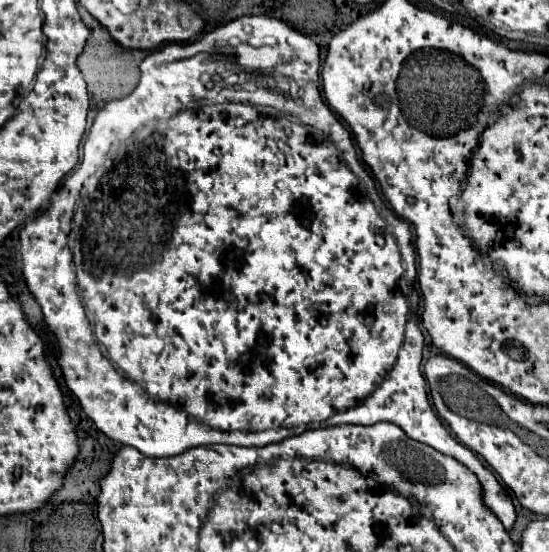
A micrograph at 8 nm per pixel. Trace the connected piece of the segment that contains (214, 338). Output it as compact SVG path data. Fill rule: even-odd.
M242 16L237 19L232 20L220 26L220 28L216 28L216 30L212 30L211 32L205 33L202 35L202 38L198 38L193 42L186 43L175 43L172 42L170 44L166 44L162 47L162 49L157 49L151 52L140 64L140 70L142 70L142 76L140 76L140 84L136 86L136 90L132 92L132 94L128 94L126 98L120 98L120 100L114 100L114 102L108 102L98 114L96 114L96 118L94 118L94 124L92 124L92 130L90 130L90 134L88 134L88 140L86 140L86 144L84 144L84 152L82 152L82 162L78 164L78 168L62 182L62 186L52 194L52 200L50 200L50 206L48 206L48 210L44 212L44 216L34 216L32 220L28 220L28 222L24 222L24 226L20 228L20 248L22 248L22 272L24 272L24 278L26 278L26 284L28 284L28 288L30 288L30 292L36 296L36 300L38 300L38 304L42 306L42 312L44 312L44 320L46 320L46 324L48 324L48 328L56 334L56 338L58 338L58 342L60 342L60 358L58 358L58 364L60 364L60 368L62 368L62 374L64 374L64 380L66 380L66 384L68 384L68 388L74 392L74 396L80 400L80 406L82 406L82 410L88 414L88 418L92 418L92 422L96 424L96 428L98 430L102 430L110 440L114 440L114 442L120 442L120 444L124 444L124 446L132 446L132 448L138 448L144 456L150 456L150 458L162 458L162 456L178 456L178 454L182 454L182 452L186 452L186 450L190 450L190 448L198 448L198 446L212 446L212 444L234 444L234 446L266 446L266 444L272 444L272 442L280 442L280 440L284 440L284 438L288 438L288 436L294 436L294 434L300 434L302 430L306 430L308 426L304 426L304 428L294 428L294 426L300 426L300 424L310 424L312 420L324 420L324 422L320 422L318 424L318 428L326 428L326 426L336 426L336 424L360 424L360 426L370 426L370 424L376 424L376 422L392 422L392 424L396 424L396 426L400 426L404 432L406 432L406 436L408 438L412 438L412 440L416 440L416 442L422 442L422 444L428 444L428 446L432 446L434 450L438 450L438 452L442 452L442 454L446 454L446 456L452 456L454 460L458 460L460 464L464 464L470 472L474 472L476 474L476 478L478 478L478 482L480 482L480 486L482 486L482 502L484 502L484 506L486 508L490 508L494 514L496 514L496 518L504 524L504 528L508 530L508 528L512 528L512 524L514 524L514 518L516 518L516 512L514 512L514 504L510 502L510 496L508 496L508 492L500 486L500 482L496 480L496 476L488 470L488 468L484 468L484 464L466 448L466 446L462 446L460 442L456 442L452 436L450 436L450 432L442 426L442 422L440 422L440 418L436 416L436 412L432 410L432 406L430 406L430 402L428 402L428 394L426 394L426 380L424 380L424 376L422 372L420 372L420 362L422 362L423 358L423 349L424 349L424 337L422 334L421 326L416 316L409 316L410 314L410 300L408 300L408 296L410 296L410 292L412 292L412 288L414 288L414 276L416 276L416 268L414 268L414 260L416 260L416 251L414 245L412 243L412 232L410 232L410 224L406 222L406 220L400 220L390 208L388 208L388 204L384 204L384 200L382 200L382 196L380 196L380 192L376 190L376 182L374 182L374 178L370 176L370 172L364 168L364 164L358 160L358 154L356 154L356 148L354 148L354 142L352 142L352 136L350 136L350 132L344 128L344 124L342 122L338 122L338 118L332 114L332 110L324 104L324 100L322 100L322 96L320 96L320 90L318 90L318 70L320 70L320 48L318 48L318 44L310 38L310 36L306 36L306 34L300 34L300 32L296 32L294 28L290 28L288 24L284 24L284 22L280 22L280 20L276 20L276 18L272 16ZM230 84L244 84L244 88L248 88L248 92L252 92L252 104L264 104L264 106L272 106L272 108L278 108L278 110L282 110L282 112L288 112L288 114L292 114L294 118L298 118L300 122L302 120L308 120L308 124L312 124L312 126L316 126L316 128L322 128L322 130L310 130L308 126L304 126L304 124L300 124L300 122L292 122L292 120L288 120L286 116L270 116L270 110L266 110L266 108L260 108L260 106L252 106L252 104L234 104L234 102L224 102L224 104L206 104L206 102L196 102L196 104L192 104L190 108L186 108L190 102L194 102L194 100L202 100L202 98L208 98L208 100L214 100L214 102L220 102L220 100L232 100L232 92L230 92ZM298 84L304 84L300 90L296 90L296 88L292 88L292 86L298 86ZM356 176L362 180L362 182L366 182L366 186L372 186L370 190L370 196L368 196L368 192L364 192L364 184L360 184L360 180L356 180ZM88 178L88 188L82 188L82 182ZM192 312L196 312L196 320L190 320L190 314Z

